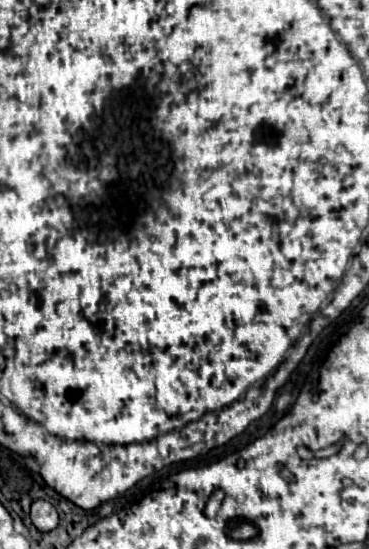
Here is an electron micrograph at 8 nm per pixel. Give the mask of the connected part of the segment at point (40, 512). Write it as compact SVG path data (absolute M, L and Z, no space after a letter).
M39 499L31 505L31 521L39 531L51 531L57 527L59 517L57 517L55 507L49 501Z

